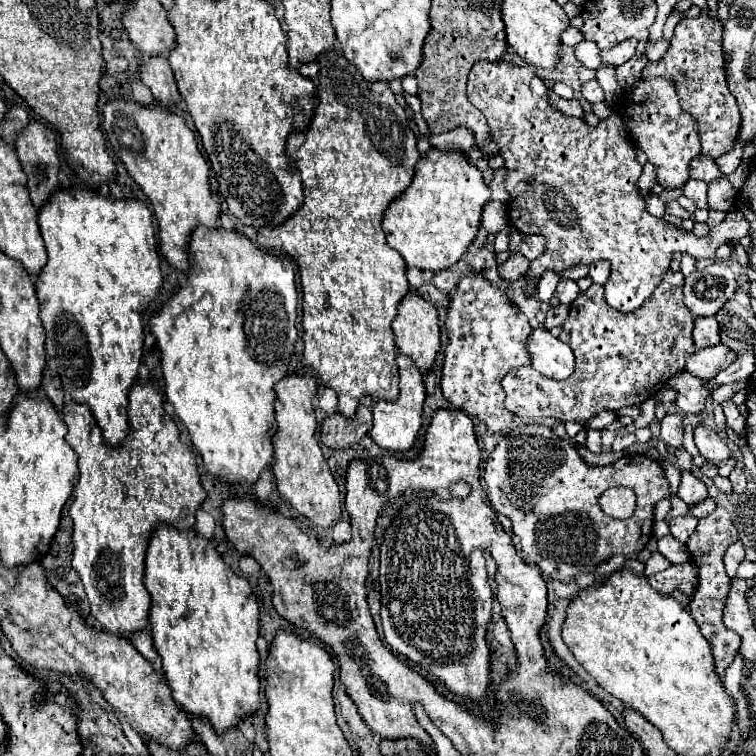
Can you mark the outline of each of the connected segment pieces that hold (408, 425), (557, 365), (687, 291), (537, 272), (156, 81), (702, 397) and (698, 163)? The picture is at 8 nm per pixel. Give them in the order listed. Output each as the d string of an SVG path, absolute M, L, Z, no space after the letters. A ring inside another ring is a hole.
M396 355L396 363L400 367L400 397L396 401L378 401L374 405L374 425L370 429L370 437L382 449L406 453L414 447L418 431L422 427L422 407L426 399L426 387L422 373L410 359L406 359L404 355Z
M540 327L530 333L530 355L532 355L532 367L540 371L542 375L562 381L568 379L574 371L574 353L572 349L562 343L558 337L554 337L548 329Z
M714 263L702 271L694 271L684 281L684 305L694 317L716 315L726 301L738 291L732 269L724 263Z
M476 61L468 75L468 101L480 109L490 125L492 139L500 145L500 153L506 159L506 189L510 191L508 217L510 225L522 233L544 233L548 239L546 253L530 263L526 273L524 293L527 297L536 294L537 283L542 271L566 271L576 265L590 265L598 259L608 259L612 263L612 277L604 285L604 296L610 307L628 313L644 303L646 297L658 287L662 275L668 271L674 253L690 253L696 259L714 257L716 249L726 241L740 241L748 235L750 223L744 219L742 211L730 209L728 217L710 229L706 237L696 237L690 231L668 225L664 219L652 217L646 211L644 195L638 191L638 179L642 175L642 165L636 161L636 153L628 143L628 135L620 115L612 113L608 119L600 121L598 127L590 127L580 117L568 117L552 107L548 101L546 83L534 73L530 65L518 67L506 61ZM534 175L534 193L526 191L526 181Z
M150 57L150 61L146 65L140 67L140 77L142 83L146 87L150 87L152 95L156 97L156 101L164 107L176 105L180 99L178 87L176 87L176 79L172 73L172 67L168 63L166 57Z
M684 371L674 379L670 379L670 387L678 391L676 405L682 407L684 413L690 413L690 415L704 413L704 403L706 403L706 397L710 395L710 389L706 389L704 381L694 379L694 375Z
M698 155L698 157L694 157L694 159L690 161L690 177L702 179L702 181L710 183L712 179L718 179L718 177L722 177L722 175L720 175L714 159L710 159L710 157L706 157L706 155Z

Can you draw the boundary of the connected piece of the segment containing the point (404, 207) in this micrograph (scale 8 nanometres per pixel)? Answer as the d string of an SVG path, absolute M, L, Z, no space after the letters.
M432 147L430 153L418 161L410 187L394 199L384 213L382 229L388 245L404 257L408 267L438 273L450 269L468 251L478 235L482 209L488 201L490 189L482 173L470 165L464 155L444 153Z

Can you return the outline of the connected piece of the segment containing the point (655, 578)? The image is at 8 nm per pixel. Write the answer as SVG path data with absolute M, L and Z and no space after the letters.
M686 563L686 565L670 565L668 569L650 575L648 583L658 593L666 593L668 595L670 591L680 589L680 591L686 591L686 595L692 595L698 579L696 579L694 565Z

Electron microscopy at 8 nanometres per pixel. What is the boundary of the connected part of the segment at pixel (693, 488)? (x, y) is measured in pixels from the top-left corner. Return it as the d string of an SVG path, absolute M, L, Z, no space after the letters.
M682 471L682 483L678 487L678 497L688 507L694 507L694 505L702 503L708 497L708 491L706 491L706 485L698 477L694 477L688 471Z

